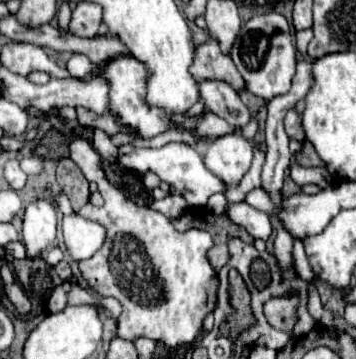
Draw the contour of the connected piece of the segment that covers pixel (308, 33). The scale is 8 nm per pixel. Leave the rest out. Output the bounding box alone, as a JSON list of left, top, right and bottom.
[295,29,313,53]

